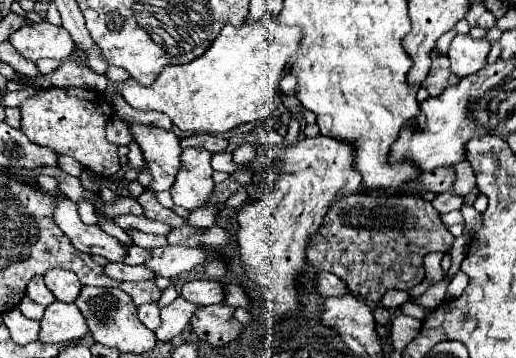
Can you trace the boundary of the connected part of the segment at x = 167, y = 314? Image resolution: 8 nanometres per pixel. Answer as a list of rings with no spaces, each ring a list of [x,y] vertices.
[[[178,296],[172,304],[168,304],[160,310],[162,322],[160,322],[160,328],[154,332],[156,338],[162,342],[168,342],[174,336],[178,336],[196,310],[198,310],[196,304],[188,304],[184,298]]]

